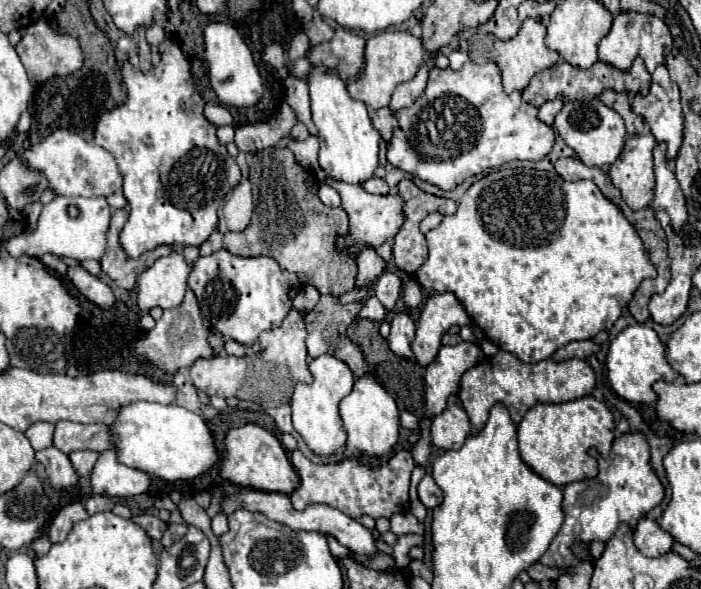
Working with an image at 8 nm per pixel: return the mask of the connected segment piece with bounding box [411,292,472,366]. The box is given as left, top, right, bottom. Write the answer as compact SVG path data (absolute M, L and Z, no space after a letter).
M453 292L431 294L419 312L417 334L411 344L417 362L421 366L431 364L441 348L441 336L454 324L462 327L471 323L469 314Z

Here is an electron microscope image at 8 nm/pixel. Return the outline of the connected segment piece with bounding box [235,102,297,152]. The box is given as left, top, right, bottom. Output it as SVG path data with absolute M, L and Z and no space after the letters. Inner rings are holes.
M283 102L279 112L269 122L239 126L235 130L235 144L239 146L241 152L259 152L259 150L271 148L289 134L295 122L297 118L293 108L287 102Z

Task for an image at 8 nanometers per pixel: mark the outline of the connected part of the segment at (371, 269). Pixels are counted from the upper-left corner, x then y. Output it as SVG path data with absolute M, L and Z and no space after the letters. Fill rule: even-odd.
M363 246L361 254L357 256L357 266L359 266L359 276L357 276L357 286L373 284L387 268L387 262L377 254L375 248Z

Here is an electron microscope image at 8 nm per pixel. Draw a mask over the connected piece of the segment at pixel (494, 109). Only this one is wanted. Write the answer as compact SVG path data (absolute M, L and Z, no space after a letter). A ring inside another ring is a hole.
M467 62L459 72L433 68L425 96L413 106L395 112L399 126L387 146L387 162L419 176L441 190L453 190L465 178L499 168L513 160L541 160L555 144L551 126L537 118L537 108L527 104L523 92L507 94L495 62Z

